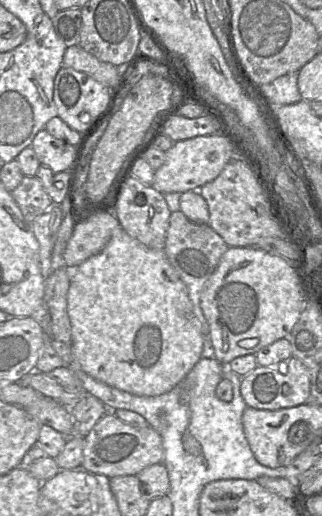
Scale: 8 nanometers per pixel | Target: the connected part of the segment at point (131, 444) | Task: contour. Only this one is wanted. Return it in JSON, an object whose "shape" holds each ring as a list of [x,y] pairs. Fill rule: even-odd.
{"shape":[[[107,412],[84,437],[82,468],[109,478],[137,475],[144,468],[164,461],[161,435],[148,427],[133,427],[121,421],[114,412]]]}

